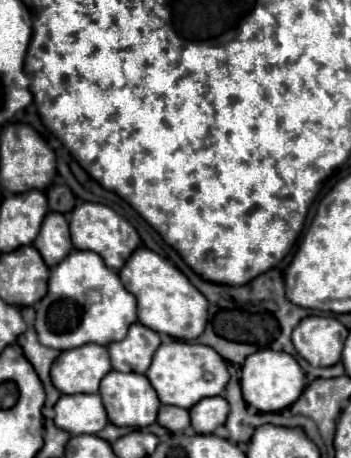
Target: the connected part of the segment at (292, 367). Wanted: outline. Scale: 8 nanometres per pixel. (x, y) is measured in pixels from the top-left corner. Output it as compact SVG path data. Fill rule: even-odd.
M260 348L258 352L250 354L242 366L242 394L244 400L256 408L258 412L280 412L294 404L306 386L304 372L294 356L286 352L274 352L272 348Z

